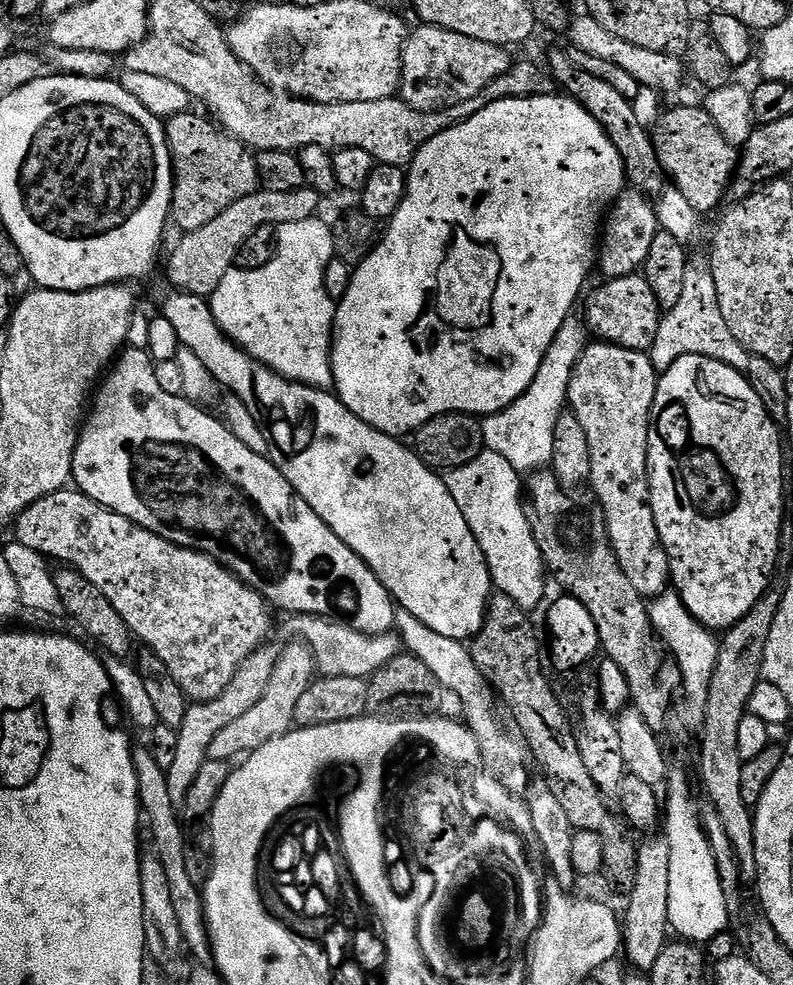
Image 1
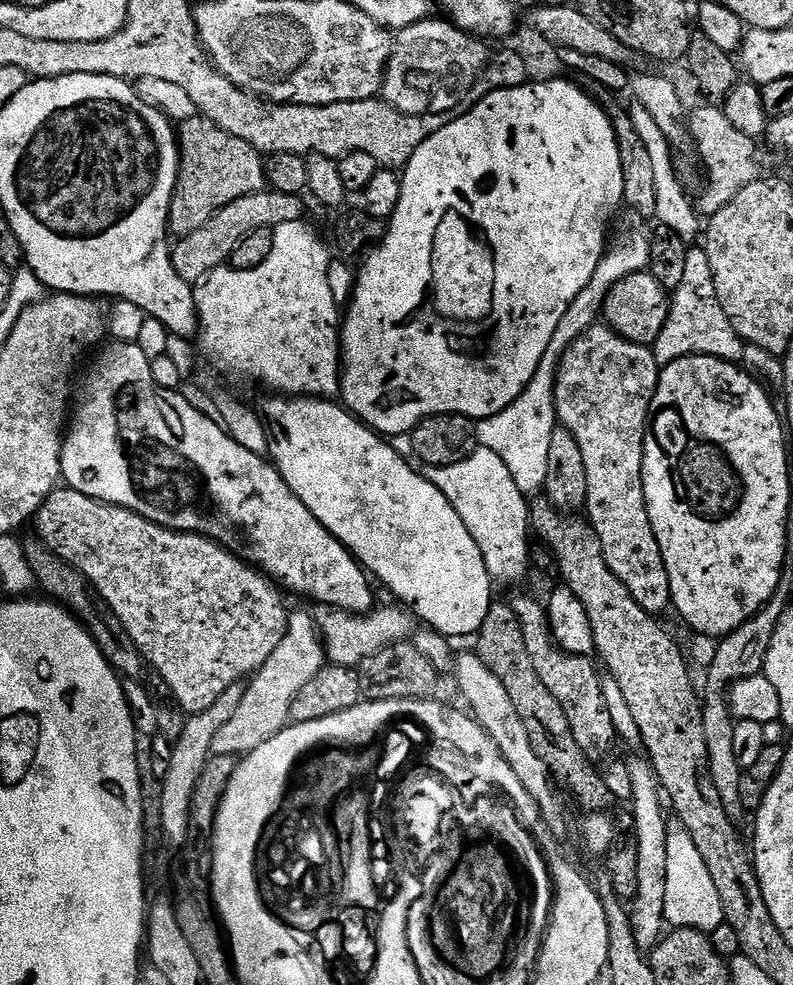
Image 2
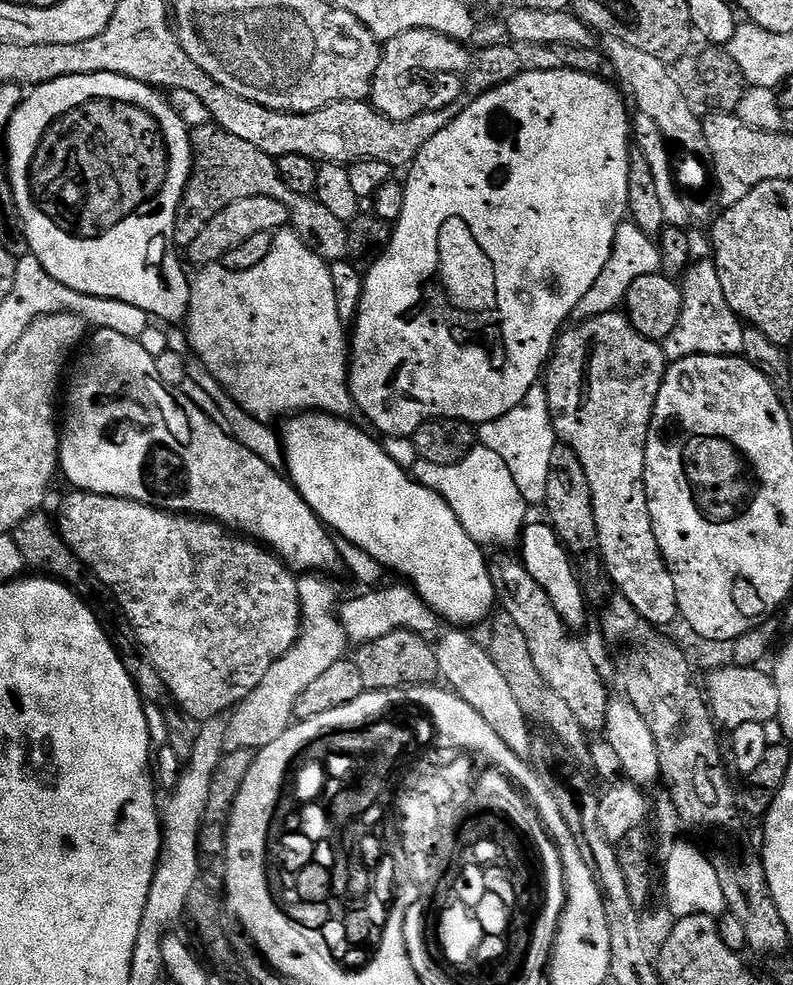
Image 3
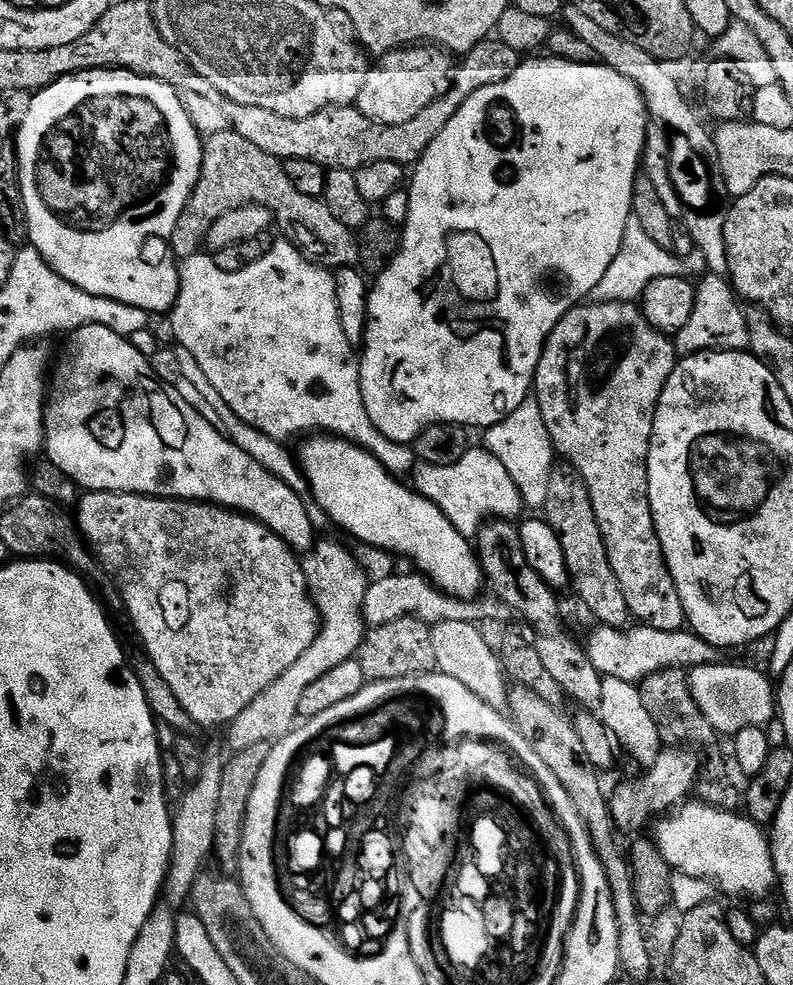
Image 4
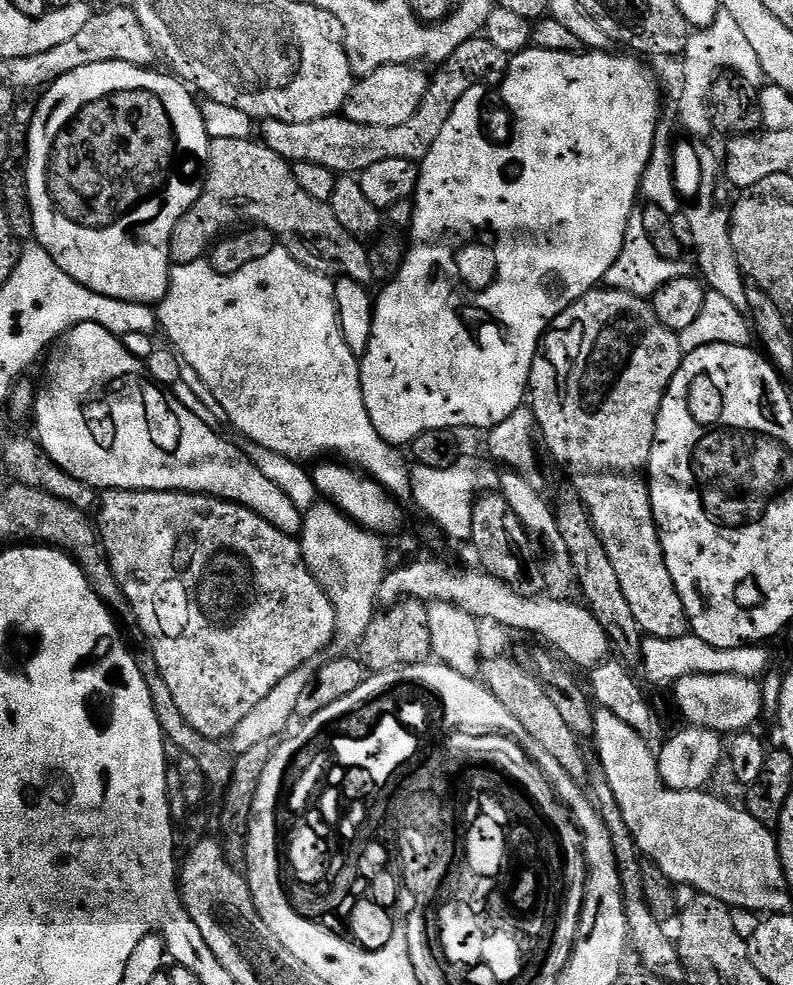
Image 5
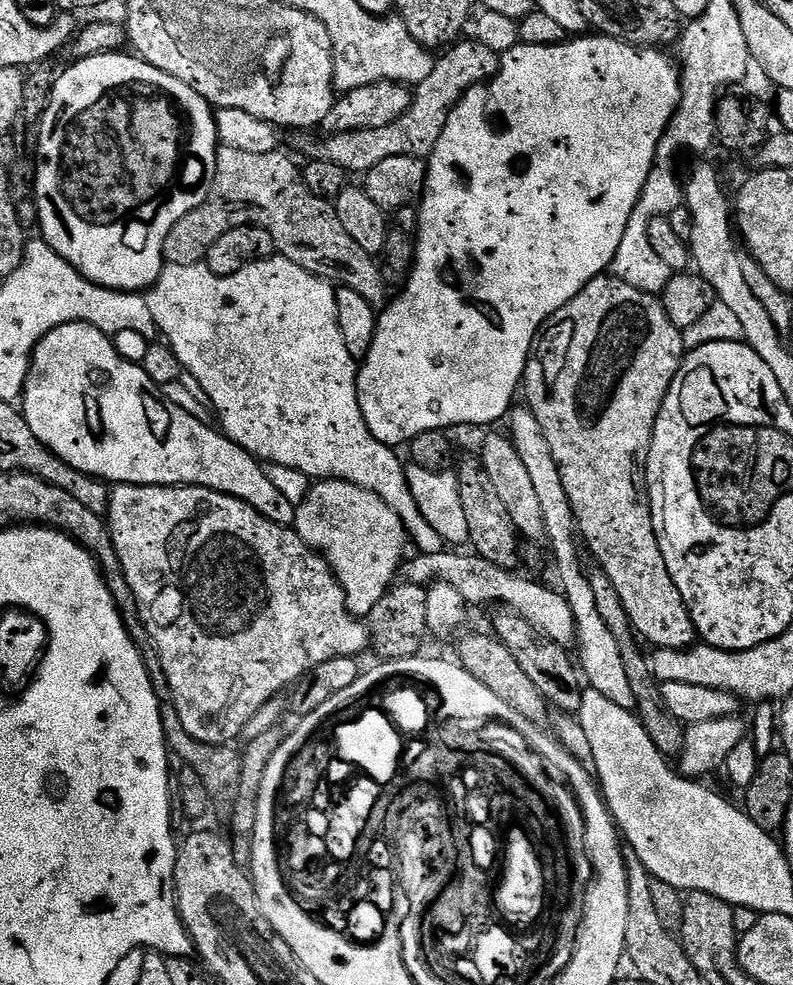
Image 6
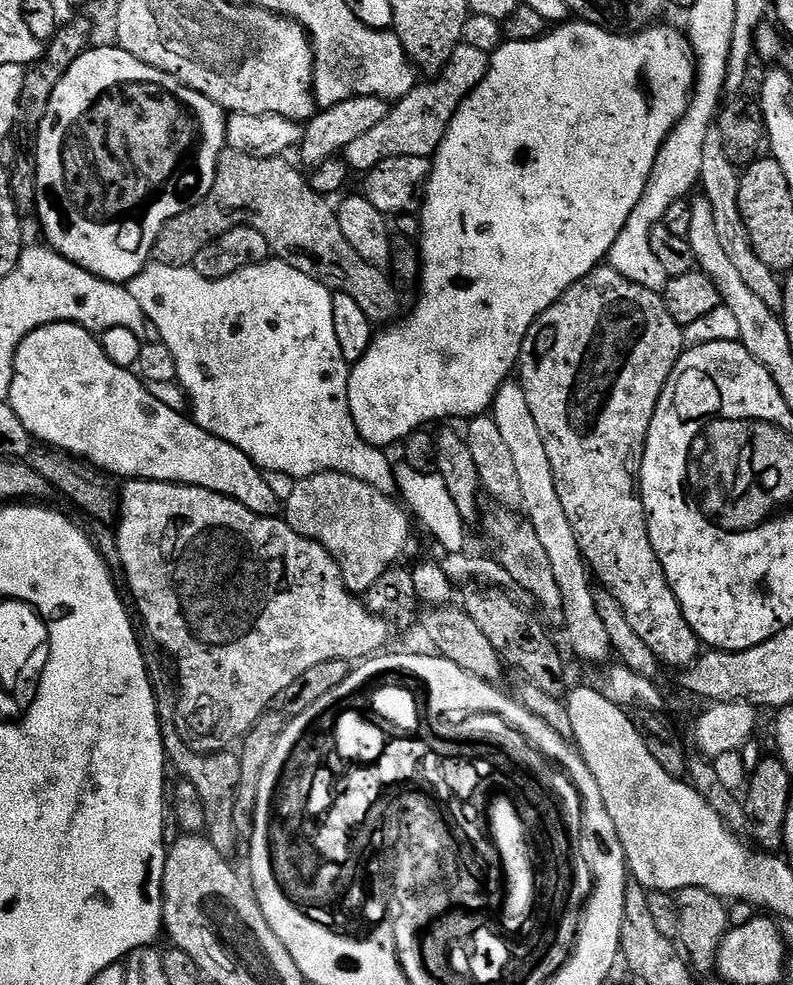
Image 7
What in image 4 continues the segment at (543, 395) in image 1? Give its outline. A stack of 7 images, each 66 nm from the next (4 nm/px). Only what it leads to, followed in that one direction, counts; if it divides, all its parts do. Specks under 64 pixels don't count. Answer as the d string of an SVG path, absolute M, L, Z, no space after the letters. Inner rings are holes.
M631 219L628 221L624 236L621 238L620 249L614 260L610 262L606 272L602 274L602 280L594 286L591 299L601 304L615 300L634 302L639 299L646 286L658 278L670 278L671 276L684 278L689 275L688 268L692 272L701 271L702 264L699 259L692 260L689 264L684 260L687 259L683 255L658 246L658 242L650 239L642 231L642 226L638 226L638 222ZM534 398L526 399L514 414L510 414L502 422L483 433L483 447L488 449L502 466L506 466L506 474L514 478L514 486L518 486L520 499L536 510L543 509L546 502L546 489L550 486L550 474L554 467L554 449L552 439L546 430L546 422L542 422L542 410Z

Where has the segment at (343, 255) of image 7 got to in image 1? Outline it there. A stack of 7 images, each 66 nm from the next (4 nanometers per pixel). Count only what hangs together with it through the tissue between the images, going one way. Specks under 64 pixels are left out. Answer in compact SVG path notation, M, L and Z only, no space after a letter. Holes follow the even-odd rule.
M189 110L177 116L167 117L164 133L168 139L168 149L172 155L172 211L170 220L180 227L181 233L202 230L206 222L214 222L226 206L234 206L238 198L254 194L260 187L260 175L255 155L236 137L221 130L207 115L199 116L196 110Z

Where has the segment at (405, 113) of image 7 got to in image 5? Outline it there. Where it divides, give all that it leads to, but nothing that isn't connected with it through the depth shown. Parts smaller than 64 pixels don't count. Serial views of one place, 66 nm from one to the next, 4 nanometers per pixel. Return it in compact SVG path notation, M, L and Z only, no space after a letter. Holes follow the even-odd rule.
M477 38L462 42L462 46L458 46L458 50L454 50L454 54L450 54L450 58L435 69L436 77L433 75L429 79L418 110L409 120L402 122L402 126L362 126L358 122L350 122L342 114L333 114L314 122L265 120L259 125L258 132L267 148L284 160L318 162L318 166L326 166L337 174L359 174L366 170L366 166L374 166L374 162L382 162L385 158L419 162L430 146L434 146L434 138L442 134L442 126L446 126L446 118L450 118L462 94L477 87L483 76L492 76L495 72L507 73L509 59L509 53L498 50L498 46L489 40Z

